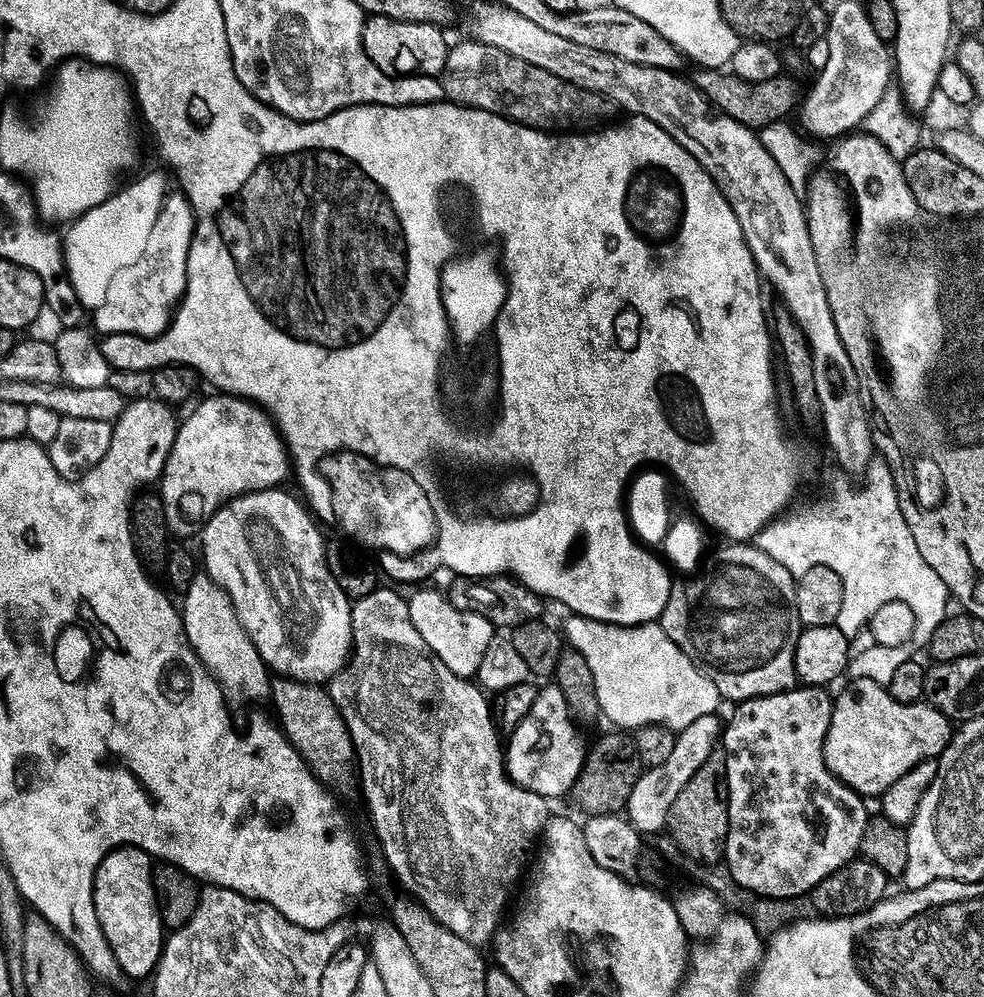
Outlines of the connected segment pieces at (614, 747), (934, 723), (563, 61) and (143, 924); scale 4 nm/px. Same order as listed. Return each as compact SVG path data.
M613 732L604 737L589 751L578 782L570 791L570 800L584 816L615 816L623 813L629 804L634 788L641 778L644 767L635 743L623 733Z
M852 680L849 688L835 697L830 718L830 730L826 734L824 757L826 766L847 786L865 798L883 797L899 779L909 774L920 763L939 761L954 735L954 724L927 702L903 705L896 702L885 685L868 680Z
M496 2L478 4L473 8L472 28L475 34L473 37L477 43L505 50L512 57L521 58L522 61L537 66L540 70L549 71L550 74L564 82L570 82L571 85L581 86L582 89L602 94L604 97L610 98L621 111L626 110L627 115L642 117L644 120L654 122L660 129L666 130L666 134L670 134L710 174L712 180L717 184L717 189L727 198L735 217L738 218L743 236L747 240L747 246L751 250L751 256L755 259L756 267L761 275L774 272L776 262L772 260L772 252L766 246L766 230L770 226L774 226L774 222L780 222L780 216L788 216L786 210L788 210L788 190L791 186L755 131L716 111L691 81L687 79L685 81L677 73L632 64L612 56L612 54L579 46L571 40L541 30L537 24L533 24L527 18Z
M118 848L111 852L96 872L96 889L94 890L94 906L98 914L98 922L110 950L114 950L114 958L118 958L118 966L124 971L125 977L131 980L144 980L153 975L164 957L166 929L156 901L156 877L154 860L140 848Z

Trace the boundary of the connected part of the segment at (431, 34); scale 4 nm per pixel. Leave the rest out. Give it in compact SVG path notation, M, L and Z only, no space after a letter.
M385 16L371 17L364 25L364 49L387 76L434 76L443 77L448 61L450 43L444 37L443 27L434 24L402 22Z

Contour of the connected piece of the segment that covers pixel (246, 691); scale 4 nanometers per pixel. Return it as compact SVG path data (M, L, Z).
M198 574L188 591L183 593L182 600L184 633L196 656L208 667L208 673L220 683L221 688L233 701L267 701L272 694L273 677L262 662L258 650L250 642L242 622L238 622L236 611L224 589L207 574Z

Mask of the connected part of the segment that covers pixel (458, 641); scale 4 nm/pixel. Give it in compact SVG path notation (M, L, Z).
M420 592L408 600L410 618L414 622L414 630L426 638L426 646L454 674L465 678L479 677L482 658L490 646L490 642L498 635L498 630L486 618L473 612L463 612L452 605L451 599L440 592Z

